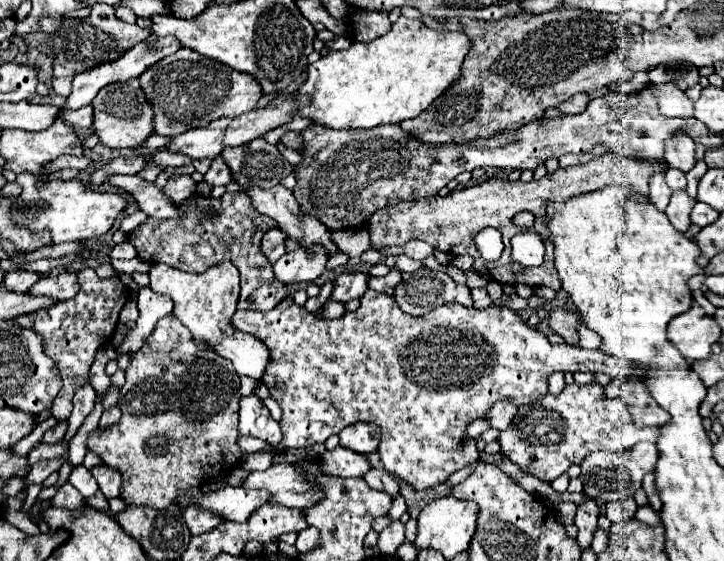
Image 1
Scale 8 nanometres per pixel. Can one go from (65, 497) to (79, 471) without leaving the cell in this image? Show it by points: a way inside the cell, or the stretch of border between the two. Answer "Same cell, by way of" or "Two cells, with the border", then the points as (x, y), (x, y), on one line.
Two cells, with the border (68, 481), (86, 499)

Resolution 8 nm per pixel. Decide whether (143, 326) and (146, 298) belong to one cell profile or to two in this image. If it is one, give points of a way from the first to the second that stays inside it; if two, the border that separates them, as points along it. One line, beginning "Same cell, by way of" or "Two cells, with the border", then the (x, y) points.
Same cell, by way of (146, 312)

